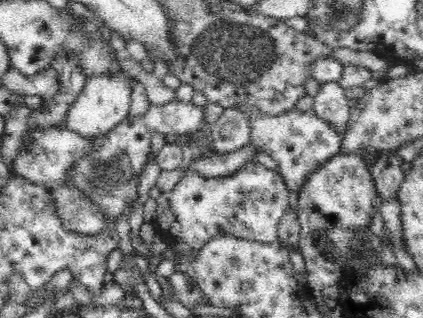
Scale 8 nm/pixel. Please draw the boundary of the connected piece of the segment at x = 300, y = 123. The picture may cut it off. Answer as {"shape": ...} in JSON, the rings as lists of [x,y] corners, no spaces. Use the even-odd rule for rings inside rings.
{"shape":[[[240,102],[233,107],[247,115],[251,146],[255,147],[257,152],[264,151],[278,163],[278,173],[290,193],[302,191],[306,187],[308,175],[318,171],[333,155],[341,152],[342,139],[328,123],[315,114],[314,109],[300,111],[294,108],[276,115],[268,115],[250,102]]]}

